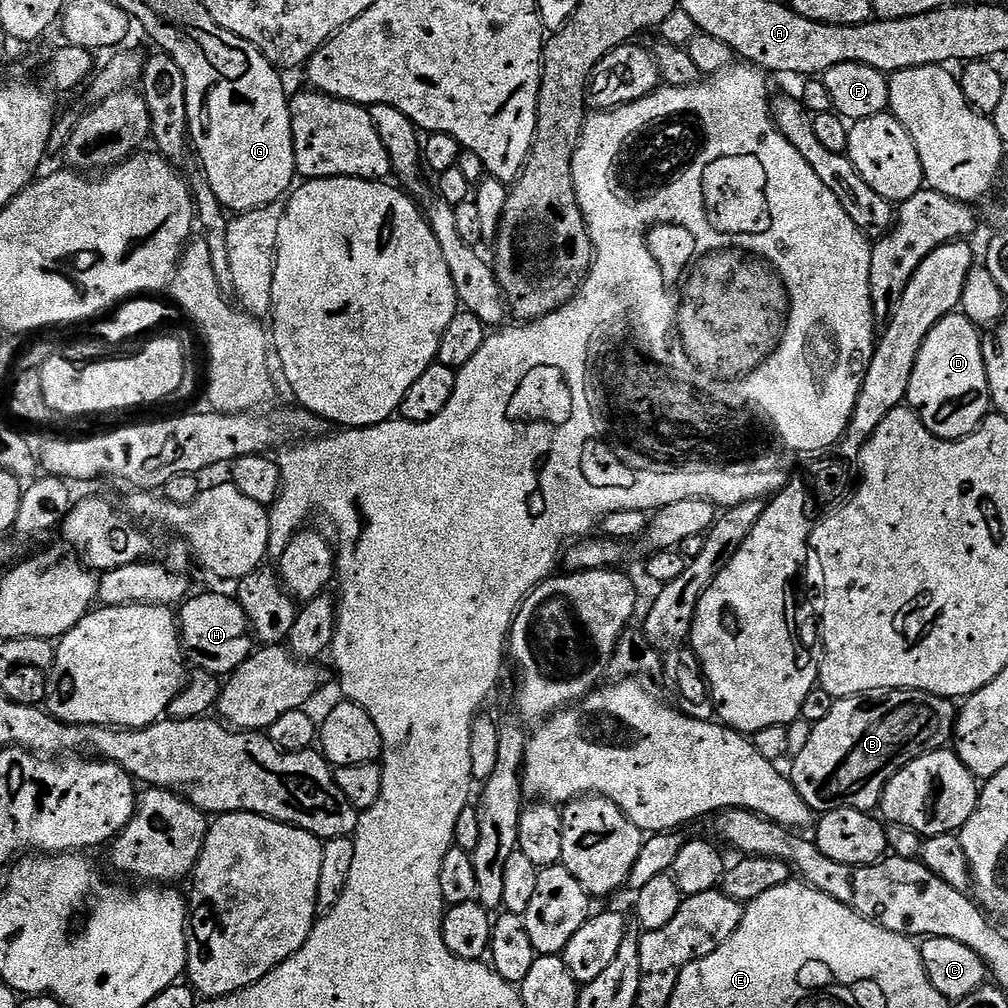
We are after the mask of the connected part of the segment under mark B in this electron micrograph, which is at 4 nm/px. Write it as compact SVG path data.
M885 690L839 697L830 714L812 725L809 742L791 761L791 782L813 813L839 808L875 813L885 786L898 770L953 739L957 715L951 699L929 692Z

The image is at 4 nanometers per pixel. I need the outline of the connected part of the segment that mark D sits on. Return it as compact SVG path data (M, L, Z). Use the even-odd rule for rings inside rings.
M963 314L943 316L938 326L934 326L934 330L926 334L922 350L918 354L918 362L914 362L907 403L913 412L919 414L921 422L943 440L960 440L964 436L969 436L982 423L984 417L989 415L992 408L992 395L984 361L986 344L985 341L980 341L980 335L981 329L973 324L969 316Z

